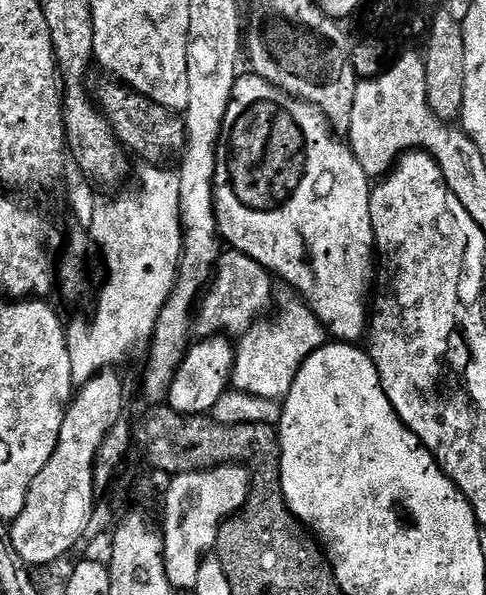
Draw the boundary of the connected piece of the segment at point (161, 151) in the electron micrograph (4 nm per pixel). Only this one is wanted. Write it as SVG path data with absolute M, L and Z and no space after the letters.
M113 83L99 86L96 103L106 115L114 135L131 153L139 152L146 162L166 162L173 152L185 152L186 121L175 109L160 106L160 102L152 102L152 98L140 94L127 84Z

